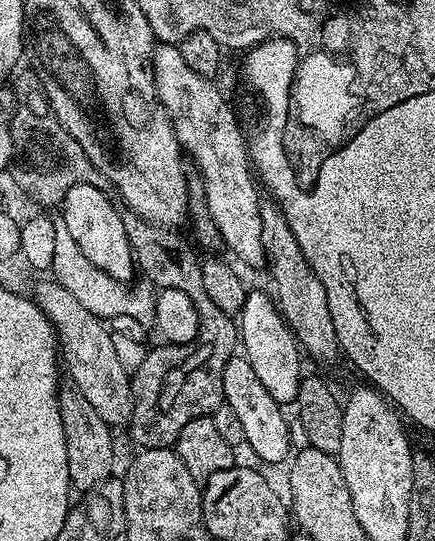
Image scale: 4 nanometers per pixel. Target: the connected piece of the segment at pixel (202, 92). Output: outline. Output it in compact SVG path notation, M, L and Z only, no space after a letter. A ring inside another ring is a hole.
M157 44L150 58L152 78L156 84L156 94L162 107L168 112L168 118L176 132L176 138L185 154L192 153L194 168L202 175L206 187L206 203L210 207L210 215L214 215L214 223L218 223L218 231L222 231L224 248L233 253L244 265L264 265L266 258L262 247L262 219L260 210L261 190L254 178L254 169L250 164L250 153L246 148L246 139L240 135L240 127L230 106L224 102L220 89L209 78L192 71L182 59L179 48L175 44Z

